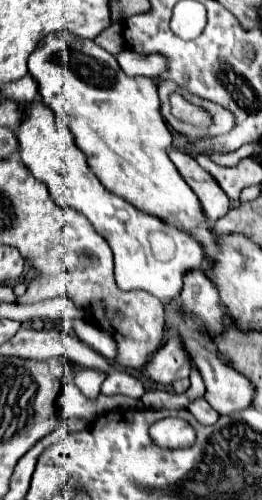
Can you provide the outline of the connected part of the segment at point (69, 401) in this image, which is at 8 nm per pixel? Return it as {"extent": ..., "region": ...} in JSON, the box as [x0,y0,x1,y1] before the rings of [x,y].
{"extent":[58,383,138,421],"region":[[[66,383],[62,387],[62,393],[58,397],[58,417],[80,417],[86,421],[94,421],[94,417],[100,417],[112,409],[128,409],[138,407],[136,399],[124,397],[124,395],[100,395],[96,399],[88,399],[74,383]]]}

